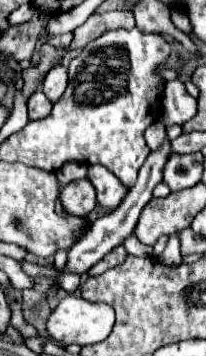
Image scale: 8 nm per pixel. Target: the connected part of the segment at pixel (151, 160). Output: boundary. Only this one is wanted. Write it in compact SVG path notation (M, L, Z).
M166 139L166 143L158 149L158 151L152 151L146 159L146 163L142 165L140 173L138 173L138 179L134 183L134 187L128 191L128 197L124 199L124 205L120 205L120 209L116 209L116 213L108 213L100 219L96 219L88 231L70 247L68 251L68 261L62 269L56 269L58 275L64 275L64 273L86 273L92 265L96 265L112 247L120 245L128 235L134 233L134 227L138 223L138 217L140 217L140 211L144 209L144 205L152 199L152 189L160 183L160 177L162 177L162 169L164 169L164 161L168 159L168 153L170 153L170 141Z

